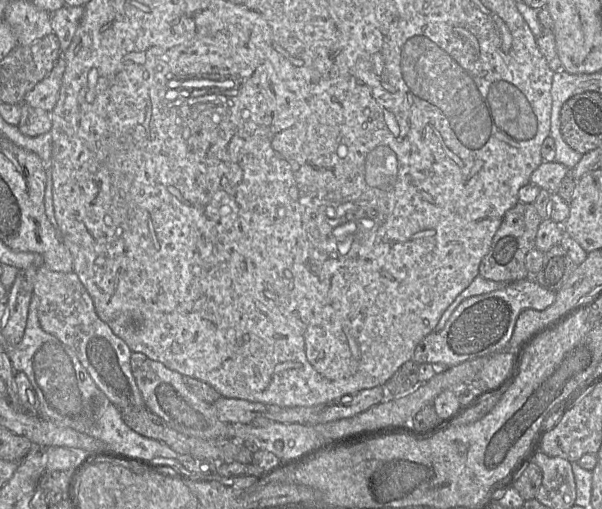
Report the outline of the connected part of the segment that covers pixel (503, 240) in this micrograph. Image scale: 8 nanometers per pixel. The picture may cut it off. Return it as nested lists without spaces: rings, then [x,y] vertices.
[[[518,202],[509,209],[493,237],[488,253],[479,265],[479,275],[497,282],[515,282],[528,278],[525,257],[531,249],[535,248],[536,234],[541,221],[534,203]]]

